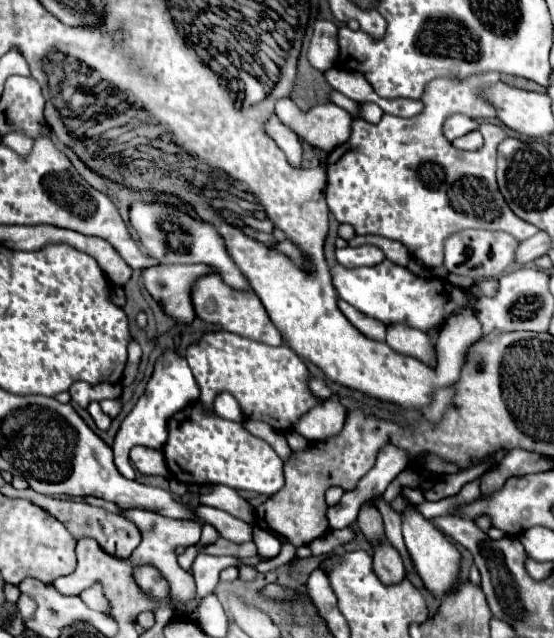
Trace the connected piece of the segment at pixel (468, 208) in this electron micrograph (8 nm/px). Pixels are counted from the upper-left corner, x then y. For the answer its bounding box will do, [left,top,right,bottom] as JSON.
[326,73,538,267]

